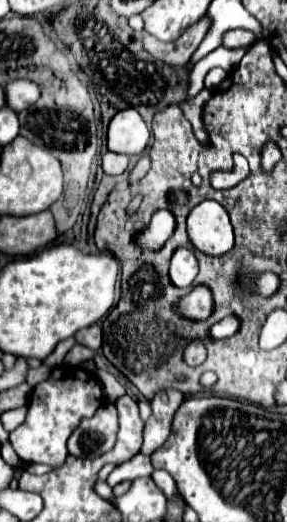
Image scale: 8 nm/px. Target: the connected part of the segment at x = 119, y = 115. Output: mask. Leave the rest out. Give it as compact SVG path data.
M126 108L116 112L116 116L108 124L108 150L120 154L142 154L150 140L150 130L138 110Z

